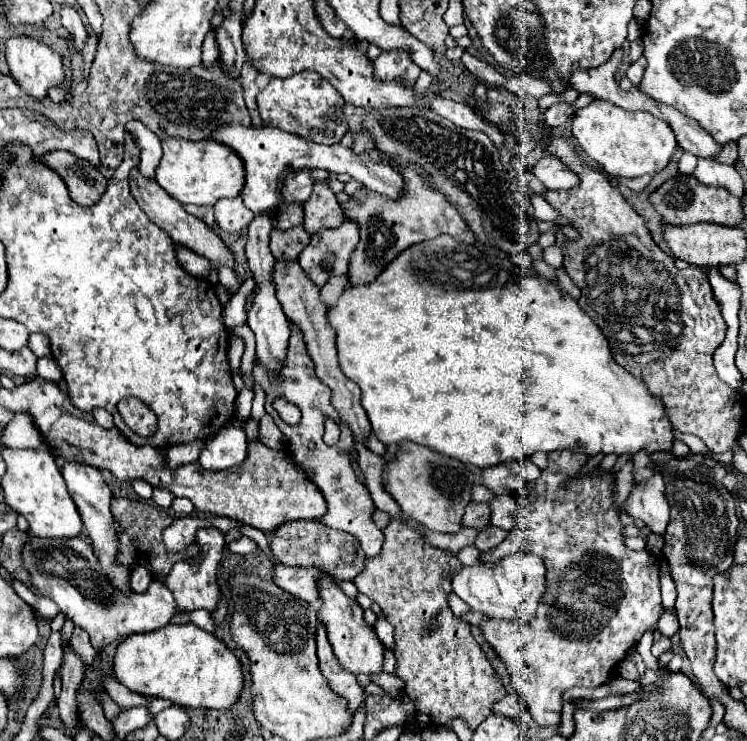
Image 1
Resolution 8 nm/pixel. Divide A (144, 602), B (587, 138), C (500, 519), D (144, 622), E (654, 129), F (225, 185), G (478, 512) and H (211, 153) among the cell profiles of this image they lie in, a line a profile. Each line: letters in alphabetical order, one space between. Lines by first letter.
A D
B E
C
F H
G

